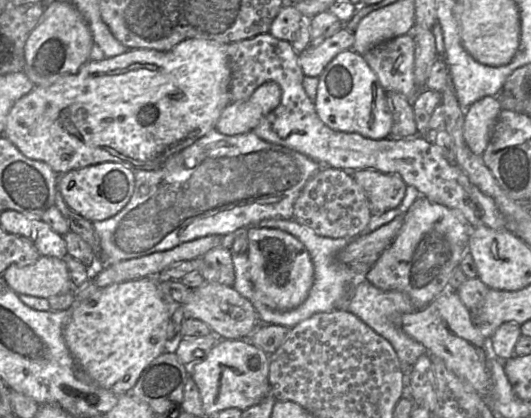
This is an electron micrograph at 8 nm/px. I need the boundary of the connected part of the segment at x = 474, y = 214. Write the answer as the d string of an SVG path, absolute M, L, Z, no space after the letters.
M270 33L227 45L231 102L247 101L266 82L275 82L281 89L279 105L253 130L259 138L300 152L321 166L350 173L372 169L398 174L407 186L414 187L420 195L459 214L470 229L481 226L494 230L507 229L506 220L494 200L483 194L458 165L450 164L439 148L424 137L373 140L358 133L334 131L325 125L303 88L305 75L298 62L299 54L290 42L279 40Z

